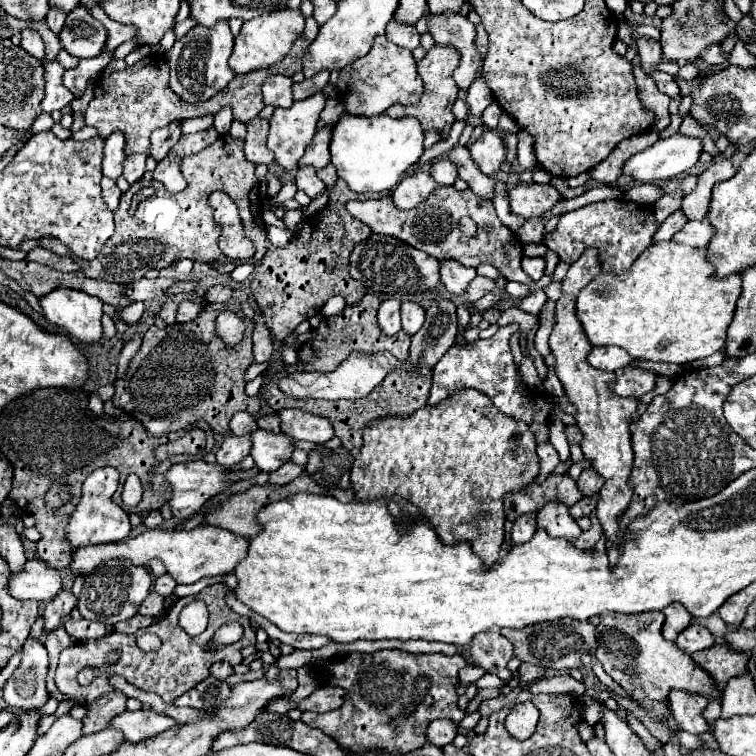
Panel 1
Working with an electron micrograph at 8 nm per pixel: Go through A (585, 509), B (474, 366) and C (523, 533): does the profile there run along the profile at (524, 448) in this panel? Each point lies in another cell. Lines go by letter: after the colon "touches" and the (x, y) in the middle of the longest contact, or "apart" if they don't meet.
A: touches (576, 501)
B: touches (493, 405)
C: touches (524, 513)

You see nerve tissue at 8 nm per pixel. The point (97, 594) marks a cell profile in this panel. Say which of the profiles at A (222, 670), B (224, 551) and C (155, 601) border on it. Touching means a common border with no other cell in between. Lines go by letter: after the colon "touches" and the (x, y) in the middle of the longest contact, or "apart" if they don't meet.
A: apart
B: touches (116, 558)
C: touches (143, 600)

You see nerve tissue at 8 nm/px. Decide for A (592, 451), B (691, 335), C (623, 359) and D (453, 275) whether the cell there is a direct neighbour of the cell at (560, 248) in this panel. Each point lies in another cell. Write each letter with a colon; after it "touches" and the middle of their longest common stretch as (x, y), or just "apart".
A: touches (597, 257)
B: touches (630, 265)
C: apart
D: apart

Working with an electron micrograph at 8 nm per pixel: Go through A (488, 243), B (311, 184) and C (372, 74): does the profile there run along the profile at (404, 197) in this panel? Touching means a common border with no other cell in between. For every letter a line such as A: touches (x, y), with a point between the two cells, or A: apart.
A: touches (412, 207)
B: apart
C: apart

